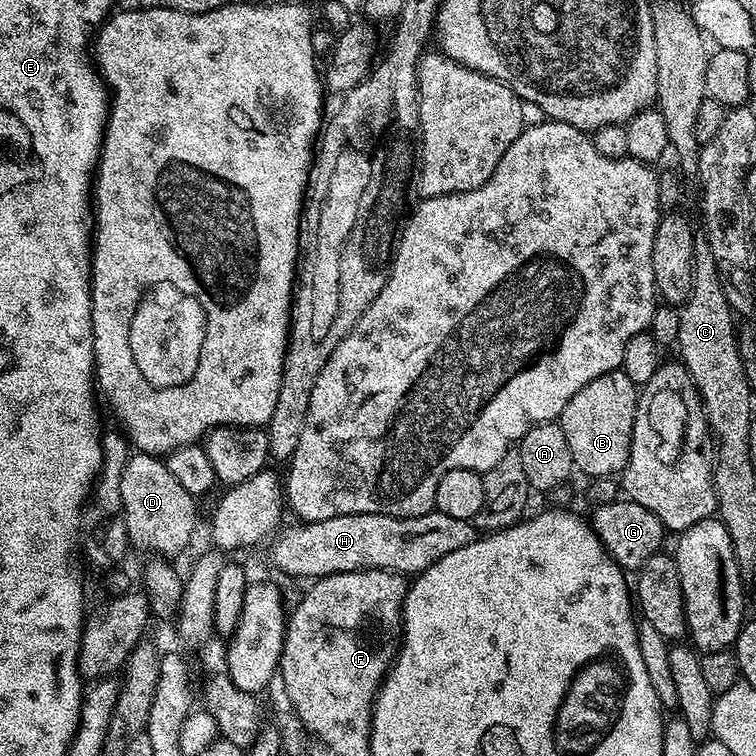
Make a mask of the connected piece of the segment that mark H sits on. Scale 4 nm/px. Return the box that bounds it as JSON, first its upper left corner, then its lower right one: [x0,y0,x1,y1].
[271,510,478,578]

